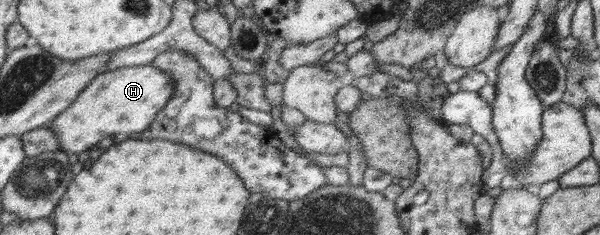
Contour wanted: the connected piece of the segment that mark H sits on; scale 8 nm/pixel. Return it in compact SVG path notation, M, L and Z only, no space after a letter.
M148 65L120 67L100 73L80 96L49 125L60 140L60 151L77 155L117 133L140 133L173 97L176 82L168 73Z

